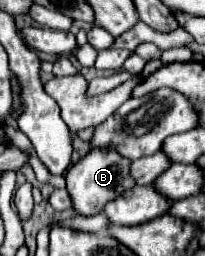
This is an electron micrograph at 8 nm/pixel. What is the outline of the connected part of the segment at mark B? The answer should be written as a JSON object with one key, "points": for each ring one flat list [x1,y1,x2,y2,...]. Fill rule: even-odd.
{"points":[[92,148,78,164,68,168,66,182,68,182,68,192,72,196,74,208,82,216,94,216,102,212,102,206,106,202,118,198,118,194,124,194,126,190,132,190,136,186,134,178,130,178,130,158,122,158,116,150,106,150,106,148]]}

